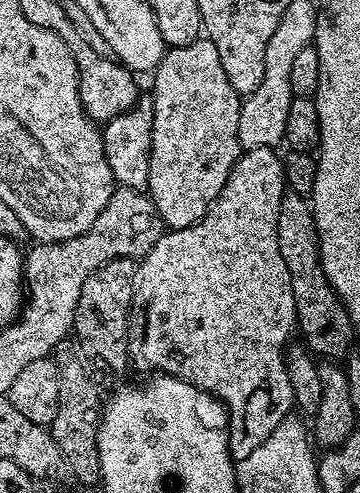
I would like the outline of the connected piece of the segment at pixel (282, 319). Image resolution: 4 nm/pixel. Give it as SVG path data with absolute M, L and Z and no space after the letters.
M271 147L263 149L251 149L242 151L240 157L235 161L219 197L207 209L207 213L202 217L201 222L193 223L189 227L179 227L166 230L165 234L155 241L155 245L140 260L137 268L139 277L139 288L142 300L149 304L146 308L146 328L141 331L141 337L133 343L132 348L137 359L142 362L143 368L150 369L157 373L173 375L177 379L187 381L198 391L205 391L208 395L218 399L225 410L229 412L229 452L233 454L234 460L240 461L251 457L267 437L271 437L271 432L275 430L275 425L283 421L294 410L293 390L289 374L285 368L285 357L287 354L287 344L290 342L289 334L294 334L297 327L297 310L295 309L295 297L291 289L291 273L287 273L287 265L283 253L279 253L279 205L281 198L286 193L285 185L285 164L282 156Z

